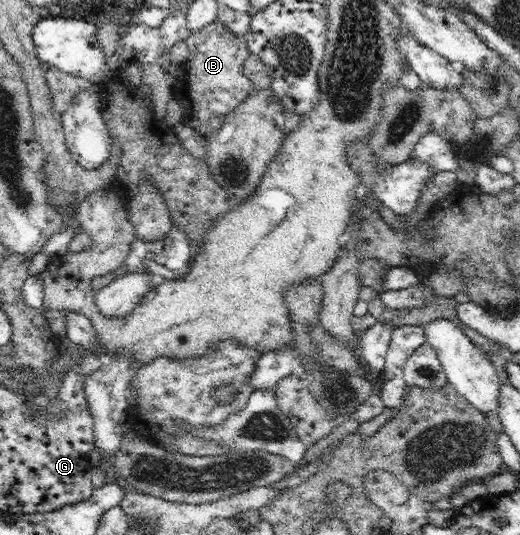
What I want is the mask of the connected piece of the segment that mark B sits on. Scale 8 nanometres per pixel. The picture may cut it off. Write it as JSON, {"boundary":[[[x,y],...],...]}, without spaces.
{"boundary":[[[221,20],[210,22],[202,30],[192,30],[185,41],[188,58],[176,70],[173,90],[185,109],[183,121],[207,137],[214,135],[225,116],[255,91],[243,70],[251,52],[244,37],[231,32]]]}

